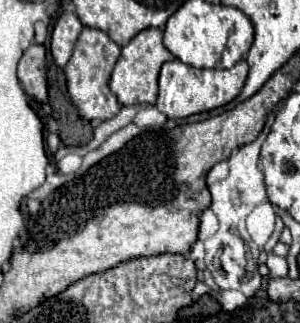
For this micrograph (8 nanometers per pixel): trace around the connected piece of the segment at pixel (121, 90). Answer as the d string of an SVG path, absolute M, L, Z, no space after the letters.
M158 28L142 30L122 48L122 54L120 54L120 58L114 66L112 78L110 78L110 90L116 94L116 98L122 106L156 104L158 74L160 74L162 64L168 60L174 60L174 54L170 50L166 50L166 46L162 42L162 30L158 30Z

